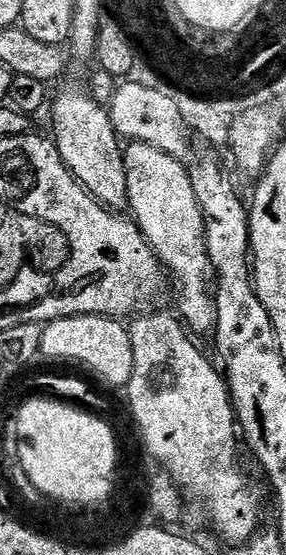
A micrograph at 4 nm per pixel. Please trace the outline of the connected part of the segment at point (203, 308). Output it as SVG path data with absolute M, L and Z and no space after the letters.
M128 142L123 152L125 167L125 185L127 186L127 207L133 216L133 222L139 226L139 232L153 249L164 268L171 270L173 278L179 282L179 311L182 322L188 332L196 336L210 336L215 329L215 300L209 287L203 284L203 278L209 275L207 250L205 249L205 227L201 205L197 205L197 197L187 176L186 166L169 153L161 149L153 149L153 145Z

